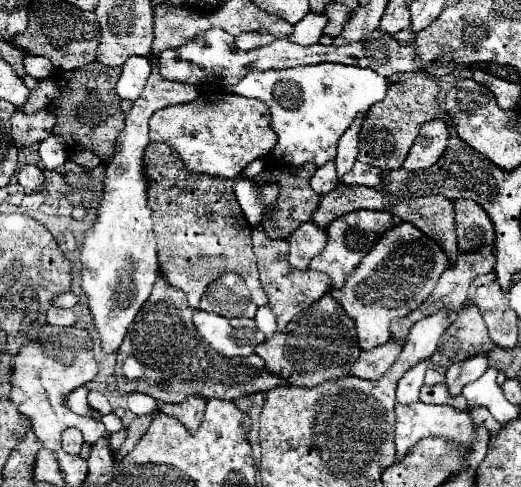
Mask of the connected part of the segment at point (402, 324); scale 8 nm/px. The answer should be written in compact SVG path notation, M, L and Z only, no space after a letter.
M490 243L490 245L484 245L482 249L478 249L478 253L462 253L460 257L458 257L458 263L452 267L452 269L446 269L444 273L442 273L442 277L440 277L440 281L438 281L438 285L434 287L434 291L432 291L432 295L426 299L426 303L422 303L422 307L418 307L414 313L410 313L410 315L406 315L404 319L400 317L398 321L392 321L392 339L406 339L406 335L408 335L408 331L410 331L410 327L416 323L416 321L420 321L422 317L426 317L426 315L430 315L430 313L434 313L434 311L440 311L442 309L442 305L444 307L448 307L450 311L458 311L462 305L464 305L464 301L466 301L466 295L468 295L468 289L470 289L470 285L472 285L472 281L478 277L478 275L486 275L486 273L492 273L492 269L494 269L494 261L496 261L496 257L494 257L494 243Z

